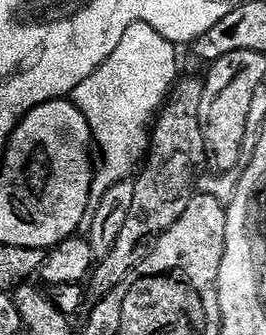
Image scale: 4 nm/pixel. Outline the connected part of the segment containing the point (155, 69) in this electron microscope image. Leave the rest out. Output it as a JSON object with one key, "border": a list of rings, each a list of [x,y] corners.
{"border":[[[134,23],[125,29],[117,49],[73,92],[73,102],[81,109],[91,130],[94,146],[103,154],[91,176],[88,212],[101,205],[101,197],[122,179],[131,179],[142,164],[149,146],[149,128],[171,88],[180,78],[176,44],[170,43],[153,25]]]}

